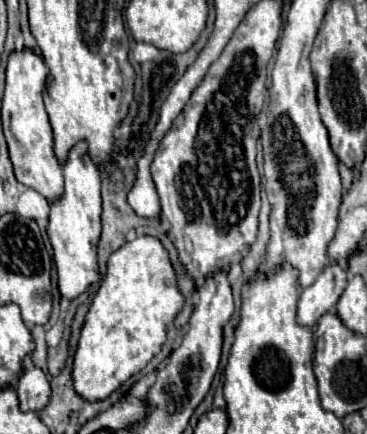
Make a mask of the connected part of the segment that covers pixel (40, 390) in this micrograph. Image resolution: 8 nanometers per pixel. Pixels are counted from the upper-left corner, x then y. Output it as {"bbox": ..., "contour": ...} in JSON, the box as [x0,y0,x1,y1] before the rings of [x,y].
{"bbox":[16,367,50,411],"contour":[[[24,367],[16,389],[22,411],[40,411],[50,401],[50,383],[40,367]]]}

